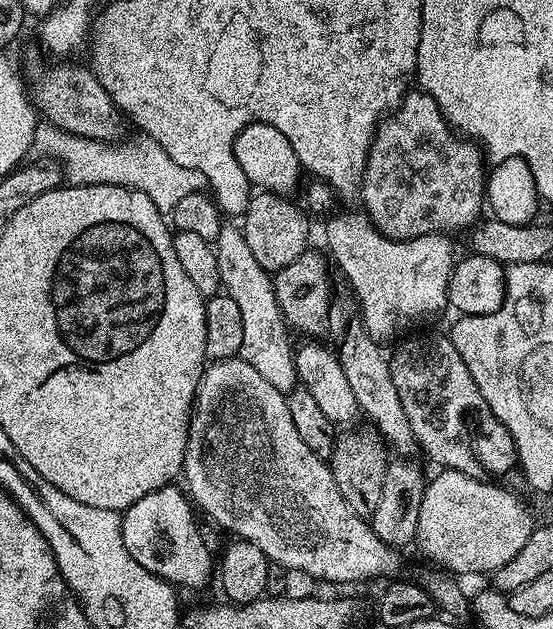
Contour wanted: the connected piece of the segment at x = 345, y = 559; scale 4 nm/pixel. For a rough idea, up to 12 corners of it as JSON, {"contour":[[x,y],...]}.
{"contour":[[242,359],[195,392],[182,480],[316,582],[395,579],[286,396]]}

